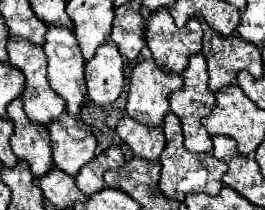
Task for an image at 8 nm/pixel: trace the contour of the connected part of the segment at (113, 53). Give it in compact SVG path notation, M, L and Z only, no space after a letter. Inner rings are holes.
M112 40L98 46L96 54L86 62L86 86L90 100L96 104L112 104L120 96L124 88L122 56Z

